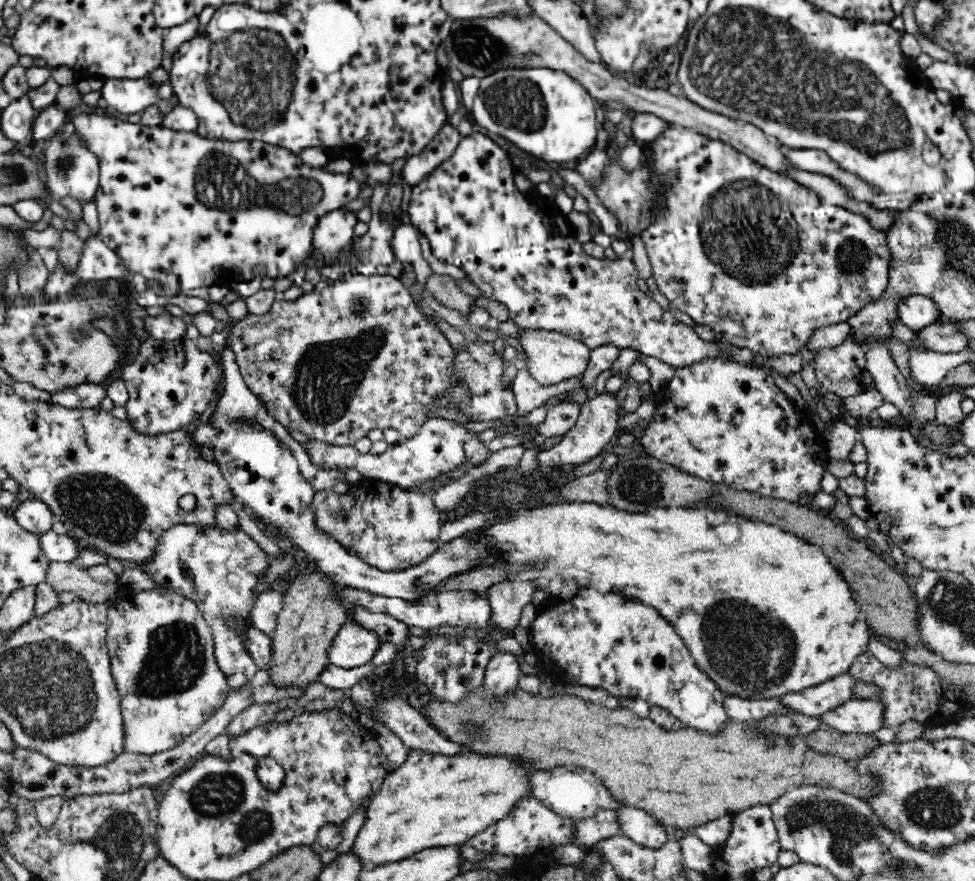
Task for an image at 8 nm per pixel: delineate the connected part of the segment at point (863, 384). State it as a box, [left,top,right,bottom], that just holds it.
[815,337,874,397]

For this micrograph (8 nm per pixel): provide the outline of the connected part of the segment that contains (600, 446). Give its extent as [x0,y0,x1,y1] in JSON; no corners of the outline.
[536,392,622,471]

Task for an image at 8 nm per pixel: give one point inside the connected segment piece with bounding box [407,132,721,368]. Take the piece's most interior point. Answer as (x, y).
(472, 213)

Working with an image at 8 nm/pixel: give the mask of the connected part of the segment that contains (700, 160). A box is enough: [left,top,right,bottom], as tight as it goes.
[639,123,893,359]

